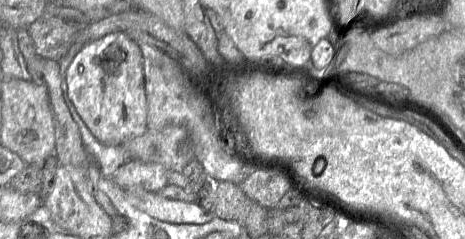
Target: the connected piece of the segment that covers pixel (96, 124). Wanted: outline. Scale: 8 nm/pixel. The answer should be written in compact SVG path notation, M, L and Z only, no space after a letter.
M115 31L85 44L64 72L67 97L95 138L107 146L119 146L147 130L147 102L143 82L142 56L137 44Z

